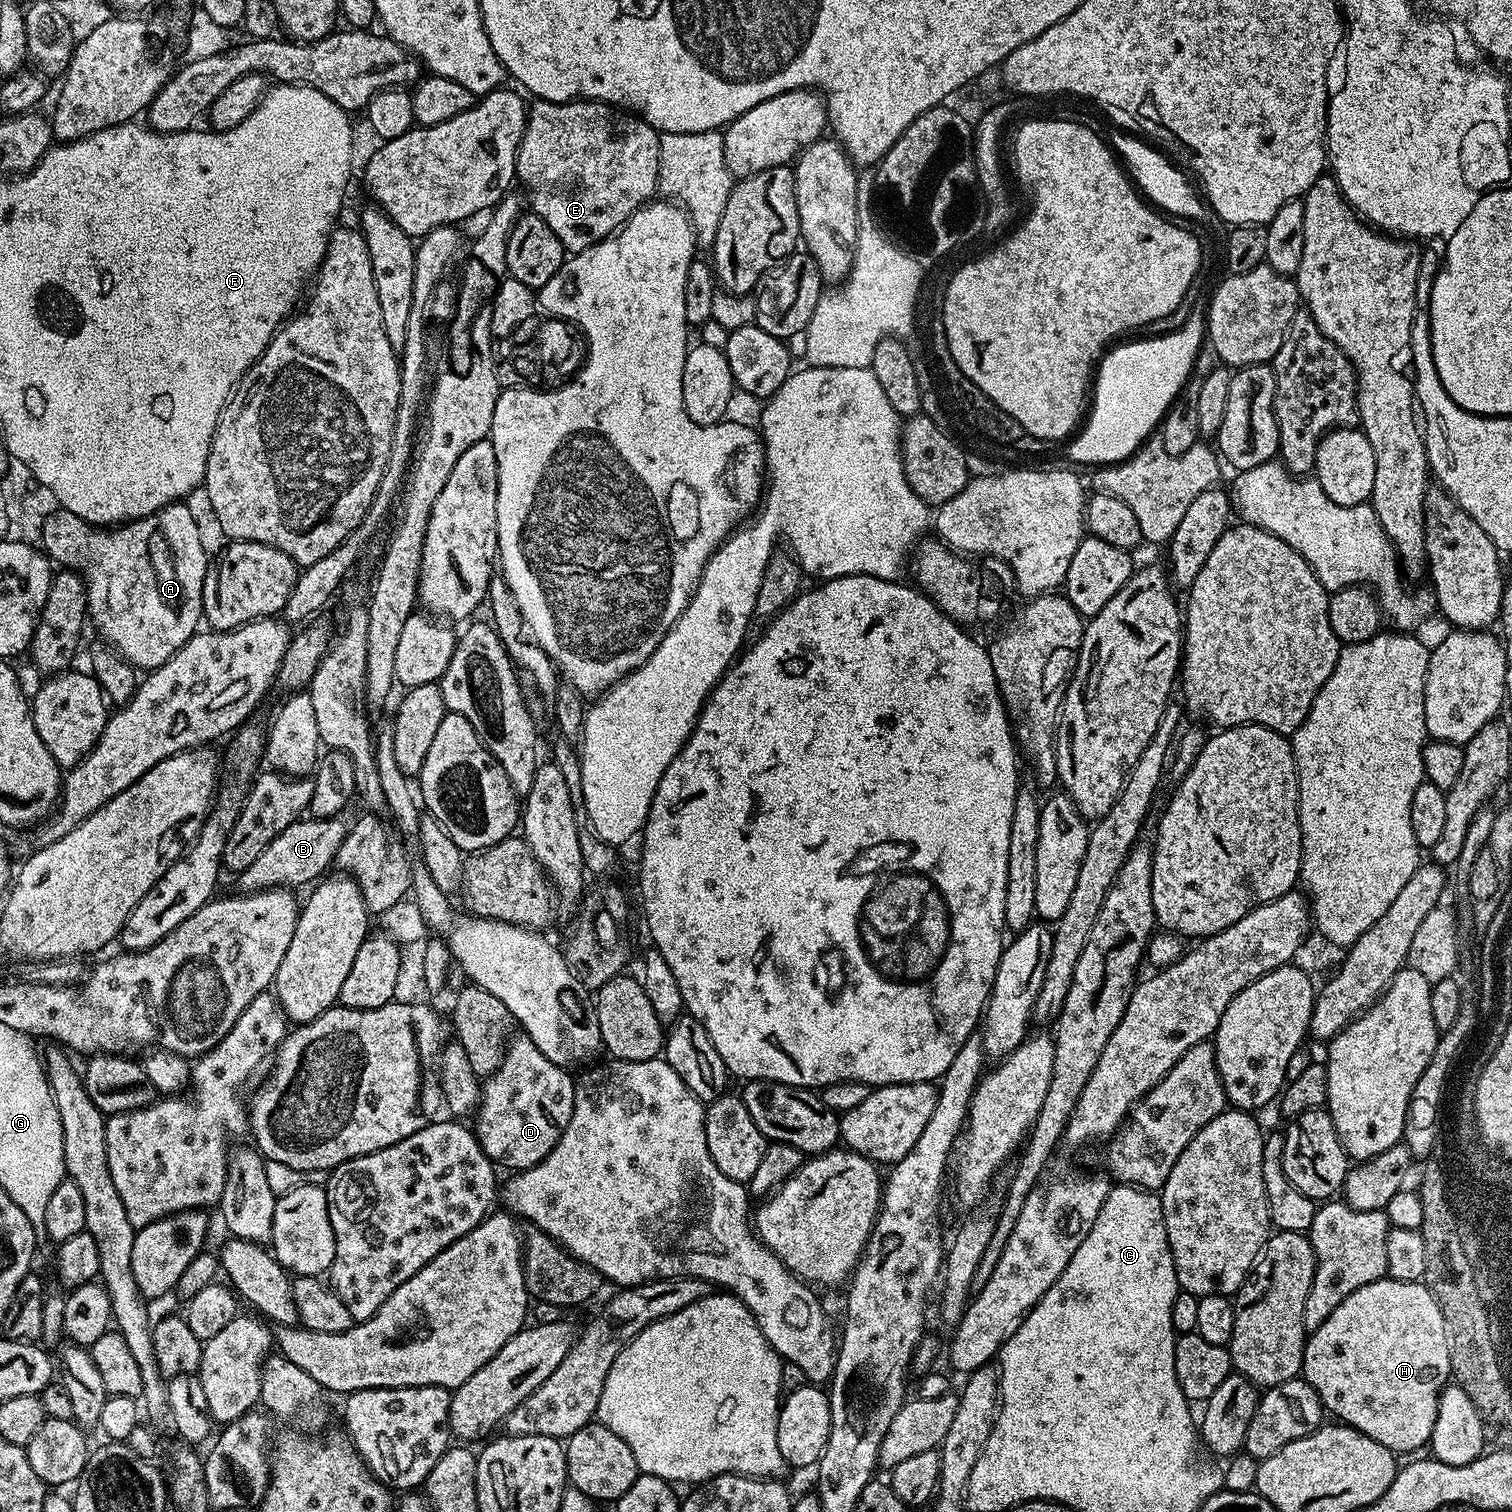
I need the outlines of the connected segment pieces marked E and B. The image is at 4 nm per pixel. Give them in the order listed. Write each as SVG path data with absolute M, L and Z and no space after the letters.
M533 99L528 108L528 121L526 130L522 134L522 142L518 146L518 158L516 159L516 180L524 183L528 191L528 200L532 203L531 211L558 234L565 253L575 254L594 246L600 240L618 231L628 221L641 204L647 204L657 195L658 189L658 146L660 145L661 133L641 120L639 116L632 114L621 114L613 105L605 104L599 100L567 100L565 104L550 102L549 100Z
M343 815L327 816L321 820L301 818L286 826L286 830L282 830L282 834L278 834L278 838L274 838L274 842L270 842L270 846L266 846L266 850L262 850L262 854L258 854L258 858L254 858L254 862L239 873L239 891L247 894L264 892L268 888L296 890L299 884L311 885L319 881L329 871L327 868L333 867L338 850L346 838L350 824L344 819Z

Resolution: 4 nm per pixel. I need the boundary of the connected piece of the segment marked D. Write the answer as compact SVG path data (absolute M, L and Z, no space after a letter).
M525 1034L517 1035L509 1039L504 1049L504 1061L500 1063L498 1070L483 1081L480 1103L474 1113L476 1141L492 1160L493 1165L501 1169L512 1168L508 1170L532 1168L538 1161L544 1160L546 1154L550 1154L550 1150L554 1150L558 1138L564 1133L566 1122L570 1122L576 1093L574 1076L569 1069L560 1068L554 1062L550 1062Z

